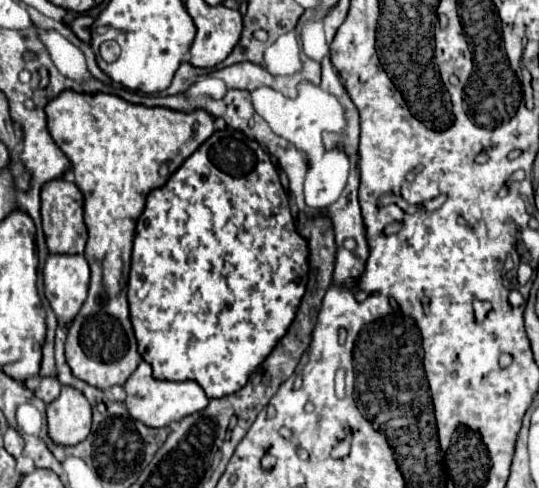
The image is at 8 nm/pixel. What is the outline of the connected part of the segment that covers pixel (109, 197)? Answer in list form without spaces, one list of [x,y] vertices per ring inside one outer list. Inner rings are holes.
[[[61,92],[53,98],[47,108],[49,132],[57,146],[69,156],[75,184],[85,198],[85,226],[89,230],[85,258],[91,268],[89,296],[81,306],[79,314],[69,322],[65,356],[73,374],[95,388],[111,388],[115,384],[123,386],[125,380],[143,360],[137,350],[137,340],[129,320],[127,304],[127,278],[131,268],[131,248],[135,238],[135,222],[145,208],[145,198],[151,190],[163,186],[167,178],[213,134],[213,122],[207,112],[195,110],[191,114],[169,112],[169,108],[145,108],[129,104],[111,94],[85,96],[77,92]]]

